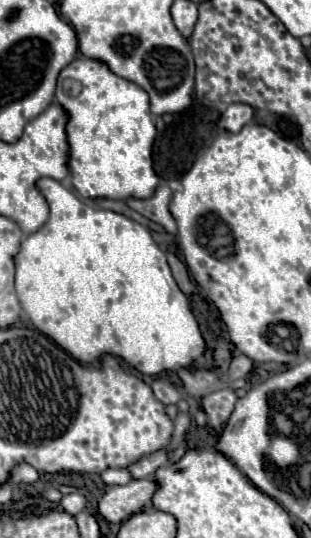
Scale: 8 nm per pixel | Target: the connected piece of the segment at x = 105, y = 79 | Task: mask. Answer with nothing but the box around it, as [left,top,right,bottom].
[57,57,159,199]

